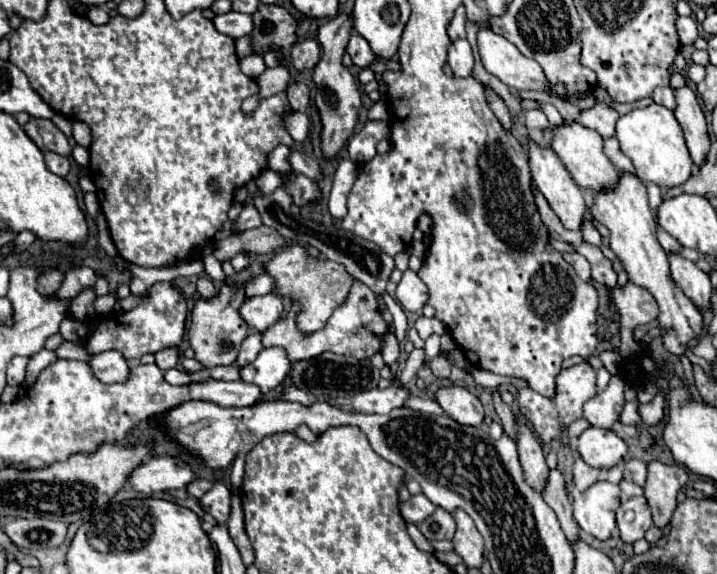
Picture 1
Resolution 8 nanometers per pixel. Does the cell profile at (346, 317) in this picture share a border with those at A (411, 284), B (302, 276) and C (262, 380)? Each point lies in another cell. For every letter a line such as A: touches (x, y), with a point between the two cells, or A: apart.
A: apart
B: touches (326, 321)
C: touches (282, 348)

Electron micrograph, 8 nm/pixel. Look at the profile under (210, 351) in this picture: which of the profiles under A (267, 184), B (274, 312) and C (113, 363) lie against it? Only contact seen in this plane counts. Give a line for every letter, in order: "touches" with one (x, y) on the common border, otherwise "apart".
A: apart
B: touches (242, 318)
C: apart

